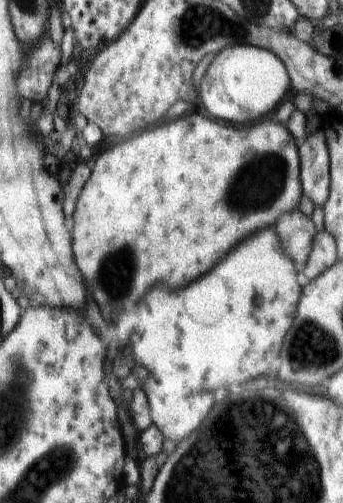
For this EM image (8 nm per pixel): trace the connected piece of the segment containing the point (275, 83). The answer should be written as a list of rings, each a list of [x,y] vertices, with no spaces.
[[[233,45],[223,49],[209,65],[199,85],[203,107],[221,121],[245,123],[267,115],[287,95],[291,87],[285,65],[267,49],[251,45]]]

